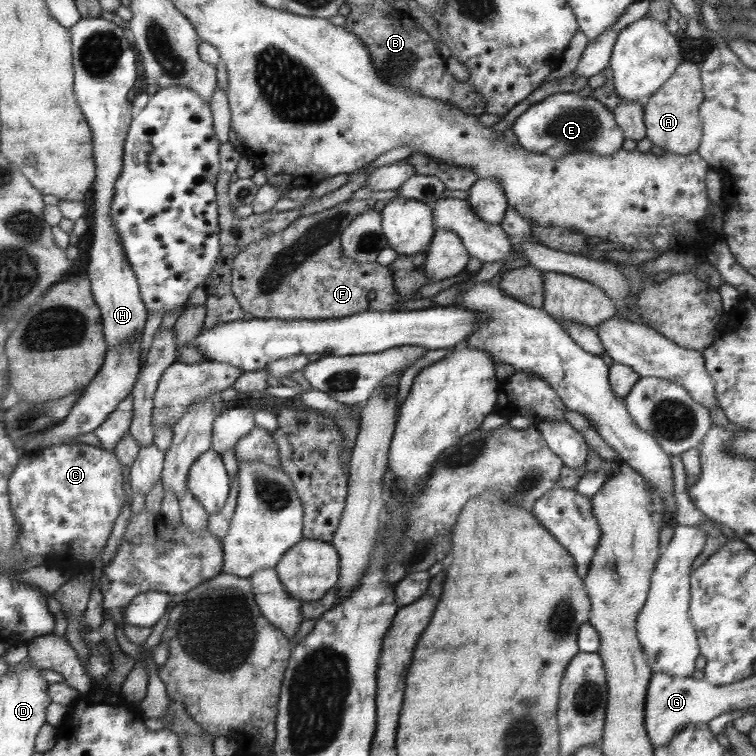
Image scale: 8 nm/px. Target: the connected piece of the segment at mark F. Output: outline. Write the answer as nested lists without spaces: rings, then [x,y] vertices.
[[[365,195],[357,200],[347,200],[329,210],[317,214],[300,216],[284,230],[263,236],[247,244],[235,255],[230,273],[231,294],[235,296],[241,310],[249,312],[253,319],[279,320],[325,320],[343,318],[367,309],[367,294],[383,290],[383,306],[397,300],[390,270],[374,262],[353,262],[341,251],[339,234],[351,220],[363,211],[372,209],[375,201]]]

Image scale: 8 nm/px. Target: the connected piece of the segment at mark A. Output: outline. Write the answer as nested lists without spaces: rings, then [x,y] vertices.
[[[691,62],[679,63],[674,74],[643,102],[642,115],[647,140],[667,152],[675,152],[677,156],[696,152],[702,138],[702,118],[699,116],[698,107],[704,98],[701,67]]]

